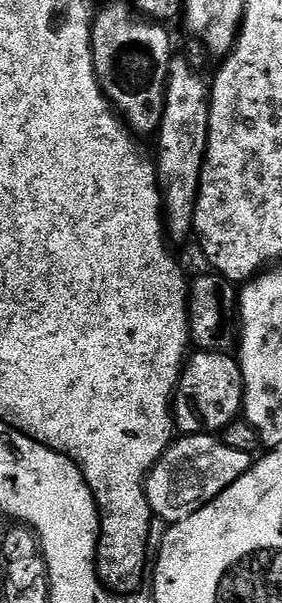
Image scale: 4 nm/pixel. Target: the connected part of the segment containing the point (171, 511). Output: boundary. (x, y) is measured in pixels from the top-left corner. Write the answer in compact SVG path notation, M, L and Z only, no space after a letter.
M185 434L173 440L155 467L149 470L145 481L144 490L153 516L168 525L188 518L204 502L211 501L241 478L253 464L251 454L226 446L213 434Z

